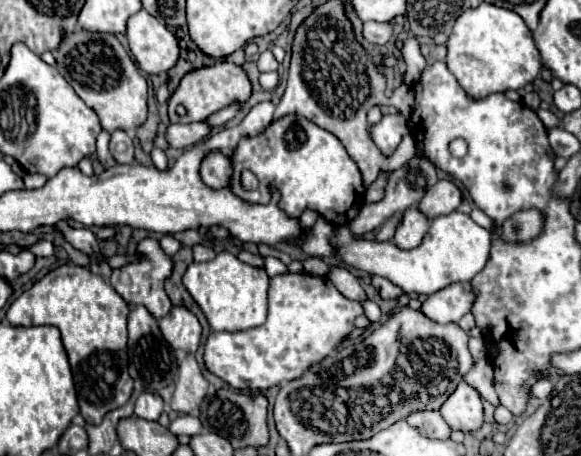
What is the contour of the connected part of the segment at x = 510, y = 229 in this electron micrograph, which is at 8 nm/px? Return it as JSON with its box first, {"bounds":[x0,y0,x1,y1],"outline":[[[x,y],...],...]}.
{"bounds":[502,207,546,243],"outline":[[[534,207],[526,211],[516,211],[502,225],[502,239],[508,243],[530,243],[542,233],[544,223],[546,223],[546,217]]]}

